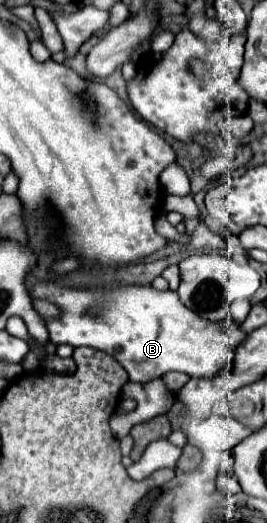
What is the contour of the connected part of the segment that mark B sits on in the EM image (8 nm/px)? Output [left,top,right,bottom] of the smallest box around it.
[30,281,248,383]

